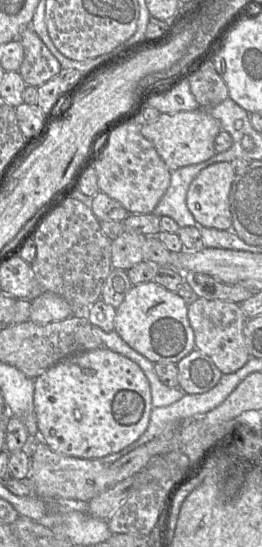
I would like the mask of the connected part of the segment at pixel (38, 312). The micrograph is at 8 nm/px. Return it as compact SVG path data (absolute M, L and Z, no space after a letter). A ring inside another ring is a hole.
M45 292L32 300L29 320L36 324L61 321L74 315L71 306L61 296Z

